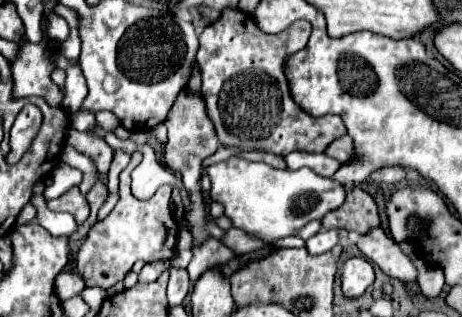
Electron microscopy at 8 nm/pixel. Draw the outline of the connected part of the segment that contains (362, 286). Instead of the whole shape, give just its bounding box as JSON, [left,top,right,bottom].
[341,257,375,297]

